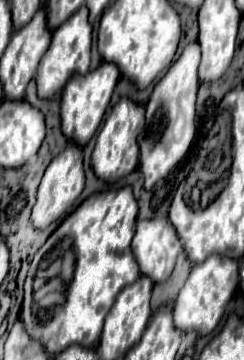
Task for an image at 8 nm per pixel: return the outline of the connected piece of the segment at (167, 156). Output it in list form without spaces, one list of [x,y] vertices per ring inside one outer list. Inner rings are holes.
[[[191,42],[185,46],[183,54],[171,64],[167,74],[157,82],[149,102],[147,102],[147,124],[143,130],[143,138],[139,140],[141,148],[141,160],[139,160],[139,170],[145,176],[145,188],[151,192],[157,182],[165,180],[175,166],[185,158],[189,152],[195,134],[197,134],[197,90],[199,90],[199,78],[197,78],[197,68],[199,68],[199,58],[201,50],[197,42]]]

